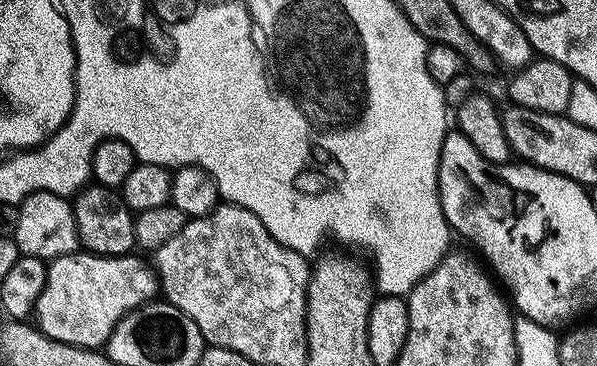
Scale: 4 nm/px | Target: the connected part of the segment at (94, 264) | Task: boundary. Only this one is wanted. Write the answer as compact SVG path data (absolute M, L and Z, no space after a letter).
M88 251L68 253L52 258L48 262L47 283L37 300L35 324L51 339L68 345L79 345L83 349L97 349L108 341L111 331L131 310L137 309L156 298L159 282L156 272L149 269L134 255L124 257L98 257Z

